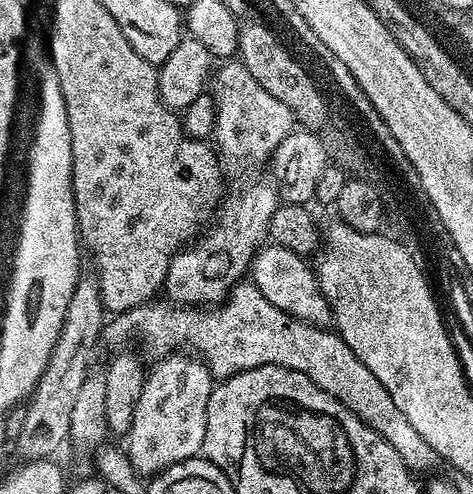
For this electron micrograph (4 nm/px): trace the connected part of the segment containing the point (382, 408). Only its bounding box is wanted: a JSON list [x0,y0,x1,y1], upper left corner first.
[102,282,441,474]

